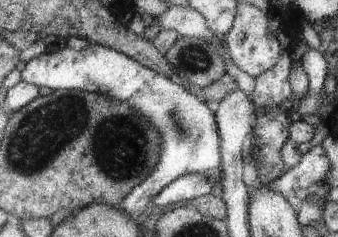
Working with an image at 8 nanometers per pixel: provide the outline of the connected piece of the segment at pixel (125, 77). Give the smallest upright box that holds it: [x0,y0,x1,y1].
[21,43,222,219]

